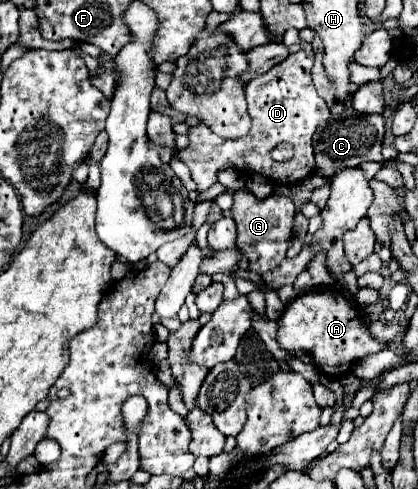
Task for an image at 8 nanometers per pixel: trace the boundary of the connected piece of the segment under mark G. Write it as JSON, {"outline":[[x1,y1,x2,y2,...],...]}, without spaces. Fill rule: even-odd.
{"outline":[[250,190,234,192,230,216,238,226,238,250,248,258,250,270,264,274,286,258,294,226,294,202,288,196,270,194,270,200,258,200]]}

